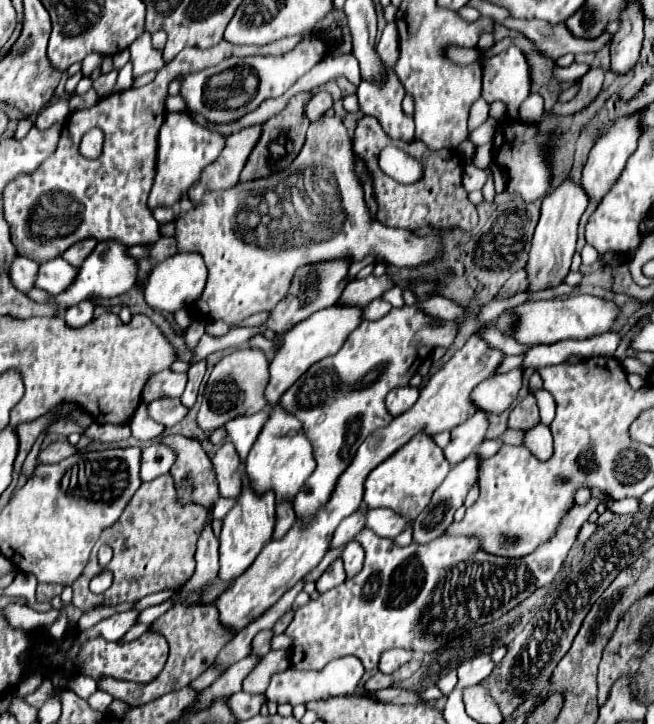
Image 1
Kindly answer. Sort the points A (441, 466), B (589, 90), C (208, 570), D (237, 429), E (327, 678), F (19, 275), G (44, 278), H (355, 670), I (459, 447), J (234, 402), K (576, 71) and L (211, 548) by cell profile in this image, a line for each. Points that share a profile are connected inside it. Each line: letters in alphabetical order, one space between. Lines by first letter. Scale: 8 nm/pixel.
A
B
C L
D
E H
F
G
I
J
K

